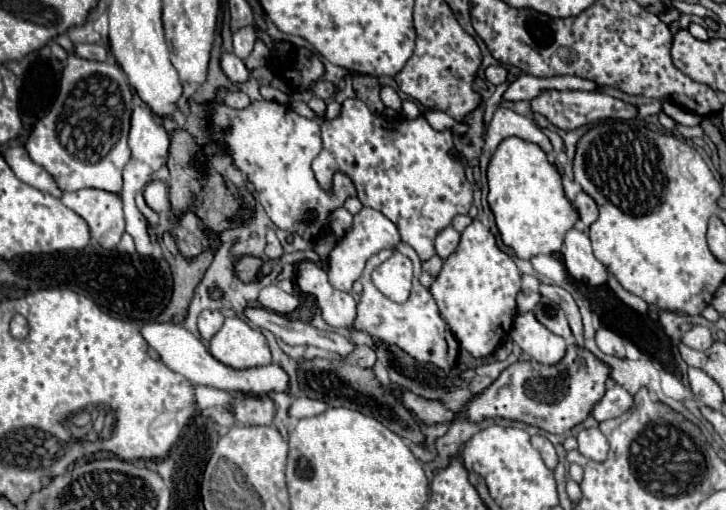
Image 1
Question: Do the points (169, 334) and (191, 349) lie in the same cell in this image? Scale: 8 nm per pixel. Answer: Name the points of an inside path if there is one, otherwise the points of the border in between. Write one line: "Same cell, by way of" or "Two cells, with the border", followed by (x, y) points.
Same cell, by way of (178, 347)

